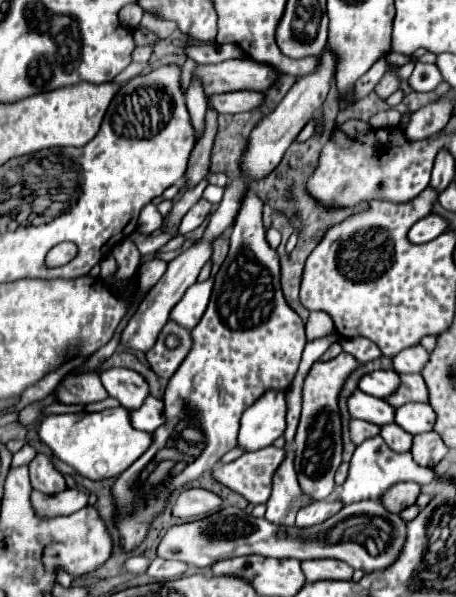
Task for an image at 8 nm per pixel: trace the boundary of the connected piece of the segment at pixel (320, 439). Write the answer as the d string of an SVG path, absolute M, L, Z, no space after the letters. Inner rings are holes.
M340 352L328 362L314 362L304 380L302 390L302 416L294 438L294 468L302 490L314 500L324 500L334 492L334 474L342 462L342 418L338 398L346 378L360 368L360 362L348 352Z

